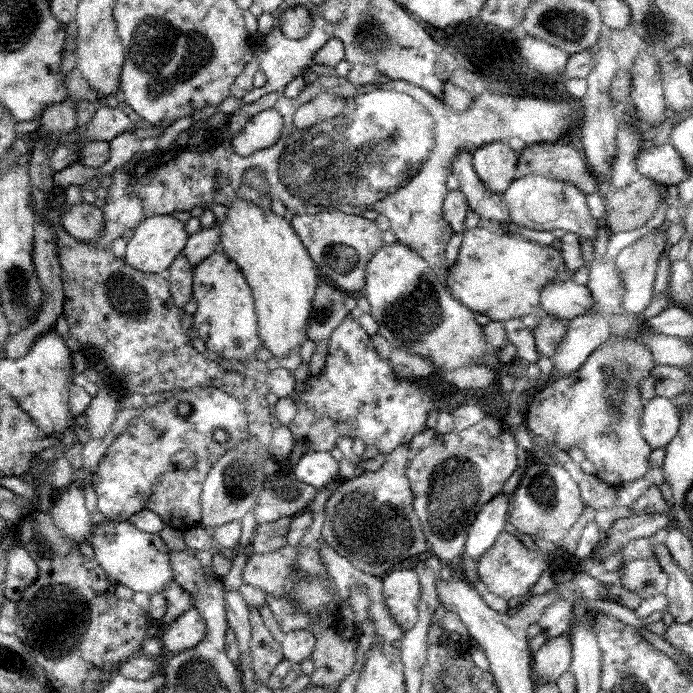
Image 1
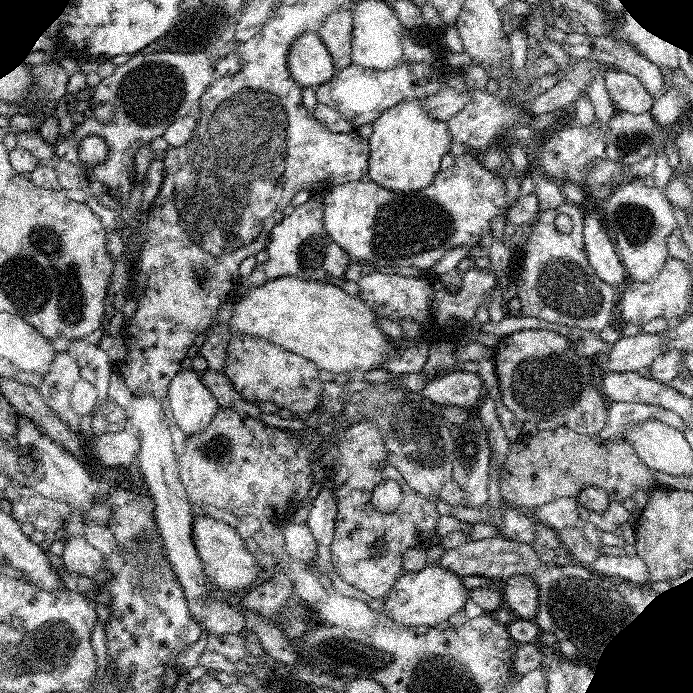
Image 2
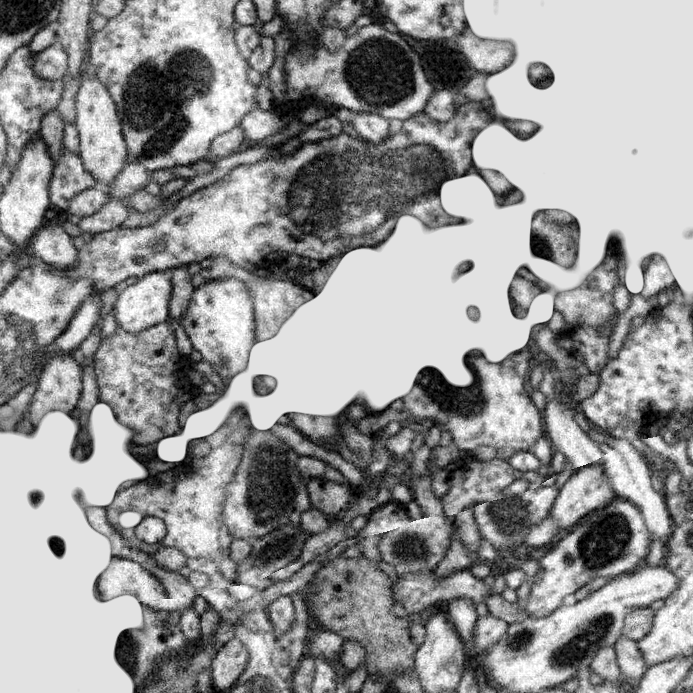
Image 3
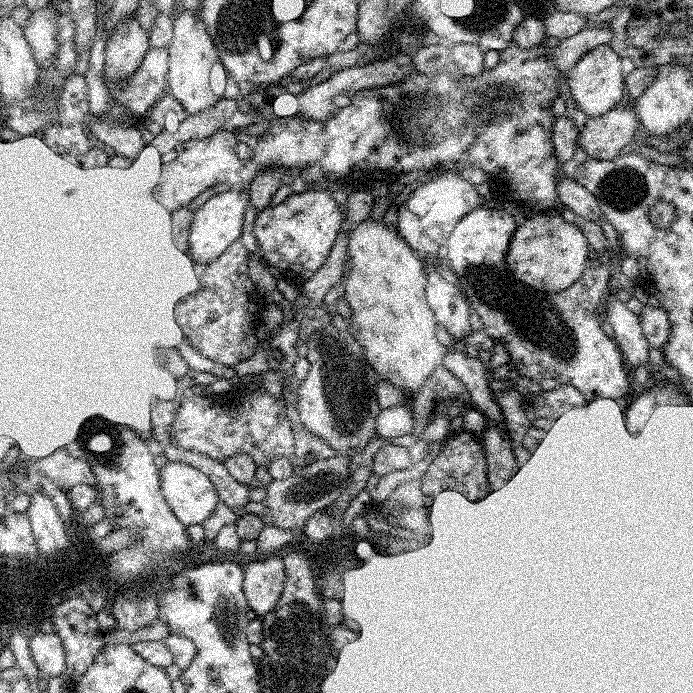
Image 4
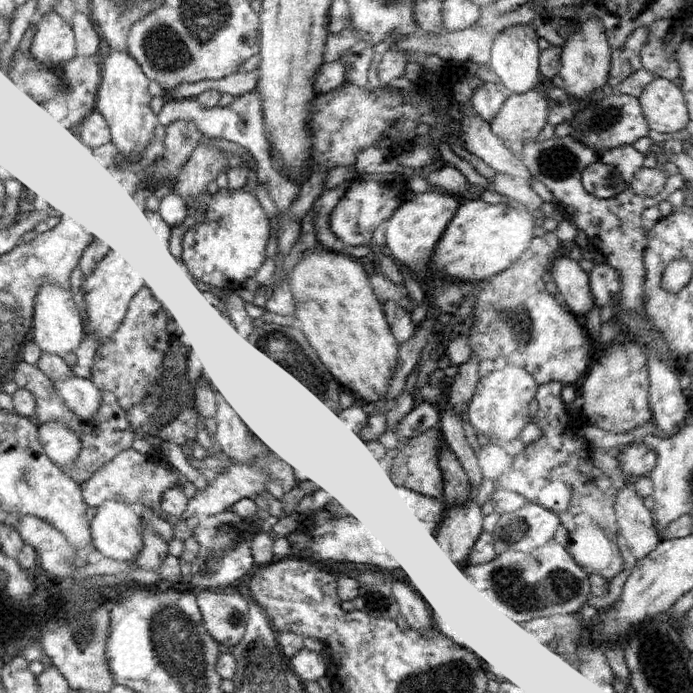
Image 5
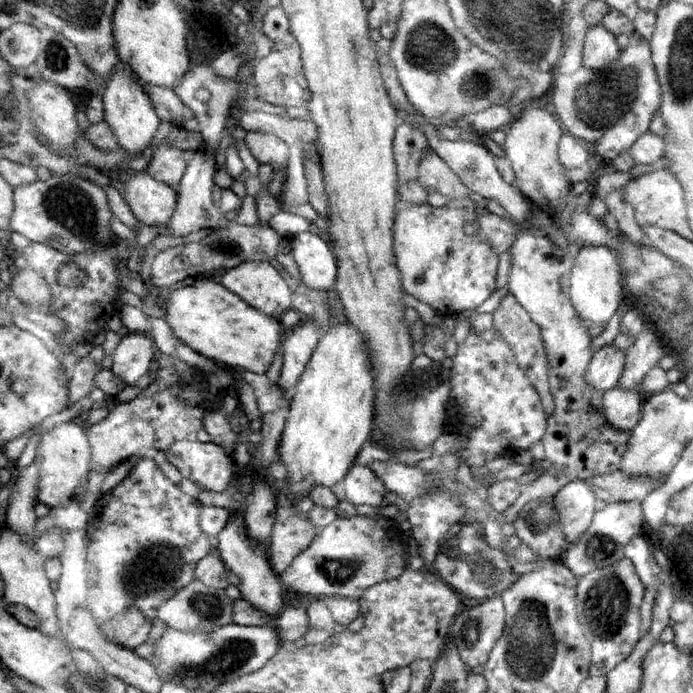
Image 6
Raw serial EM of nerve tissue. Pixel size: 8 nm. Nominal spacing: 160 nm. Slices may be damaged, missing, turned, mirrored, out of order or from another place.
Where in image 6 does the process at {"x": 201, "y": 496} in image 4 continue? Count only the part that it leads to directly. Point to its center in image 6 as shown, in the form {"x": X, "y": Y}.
{"x": 576, "y": 505}

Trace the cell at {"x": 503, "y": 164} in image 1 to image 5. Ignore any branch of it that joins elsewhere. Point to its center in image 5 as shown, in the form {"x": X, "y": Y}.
{"x": 514, "y": 57}

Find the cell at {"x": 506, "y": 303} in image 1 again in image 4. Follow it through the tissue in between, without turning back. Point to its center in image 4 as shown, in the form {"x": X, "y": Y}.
{"x": 547, "y": 254}

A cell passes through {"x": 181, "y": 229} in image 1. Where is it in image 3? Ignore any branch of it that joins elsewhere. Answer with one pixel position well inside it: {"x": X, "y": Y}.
{"x": 139, "y": 307}

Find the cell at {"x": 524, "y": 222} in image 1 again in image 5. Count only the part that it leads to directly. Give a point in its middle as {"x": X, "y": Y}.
{"x": 586, "y": 62}

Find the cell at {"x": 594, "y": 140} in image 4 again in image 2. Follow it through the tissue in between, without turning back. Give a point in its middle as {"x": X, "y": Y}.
{"x": 336, "y": 32}

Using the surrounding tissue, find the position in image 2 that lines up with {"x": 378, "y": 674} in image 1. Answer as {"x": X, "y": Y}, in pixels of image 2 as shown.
{"x": 672, "y": 459}

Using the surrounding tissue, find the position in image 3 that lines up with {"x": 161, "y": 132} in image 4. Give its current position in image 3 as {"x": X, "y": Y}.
{"x": 73, "y": 221}

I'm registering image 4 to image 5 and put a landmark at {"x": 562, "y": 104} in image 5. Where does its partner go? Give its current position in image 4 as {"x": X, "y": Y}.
{"x": 641, "y": 127}

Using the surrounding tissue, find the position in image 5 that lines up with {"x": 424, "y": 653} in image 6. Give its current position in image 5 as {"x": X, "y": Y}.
{"x": 283, "y": 630}

